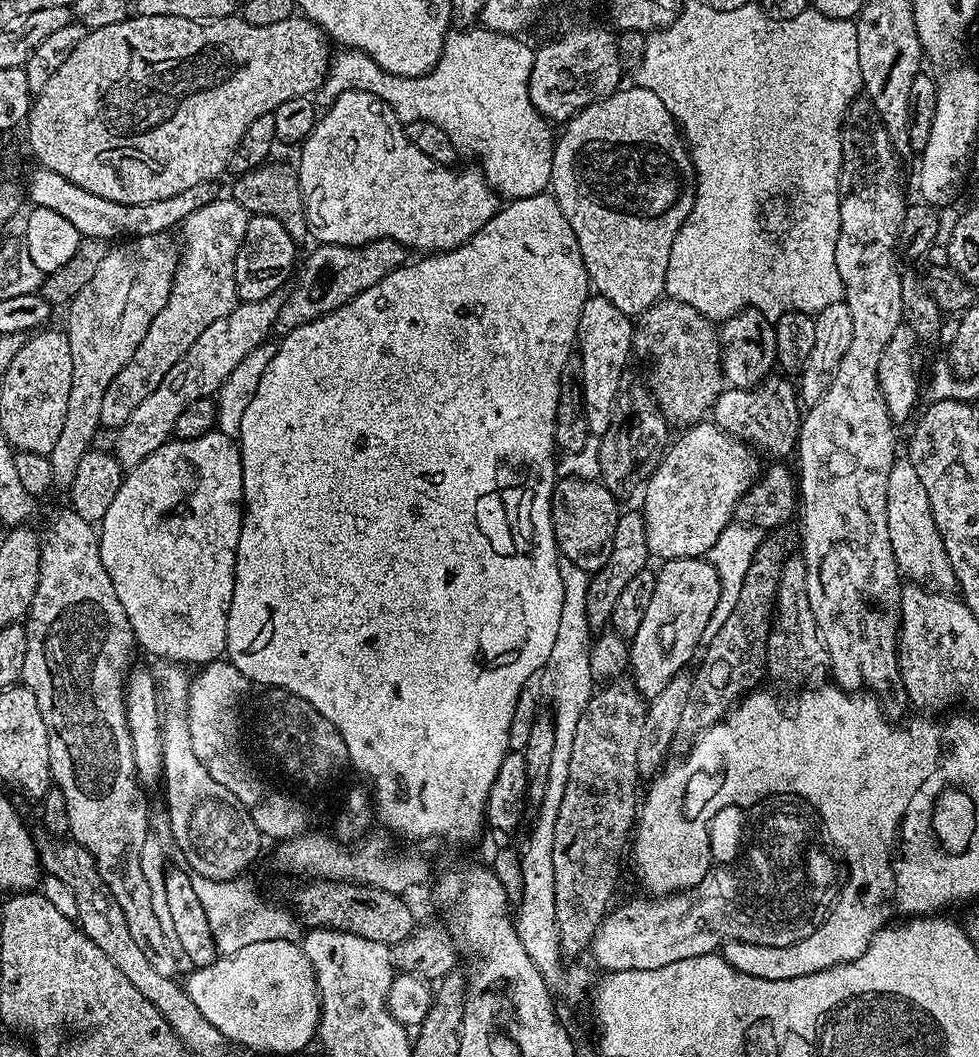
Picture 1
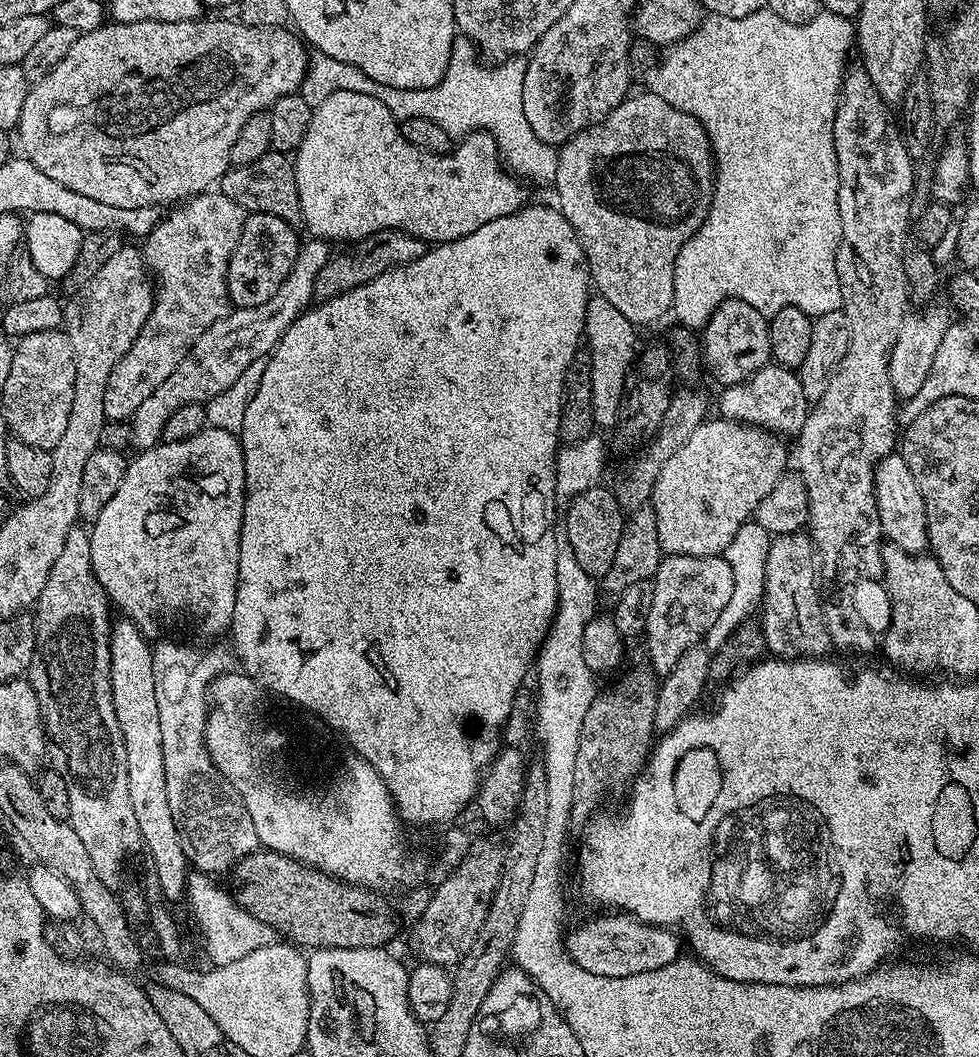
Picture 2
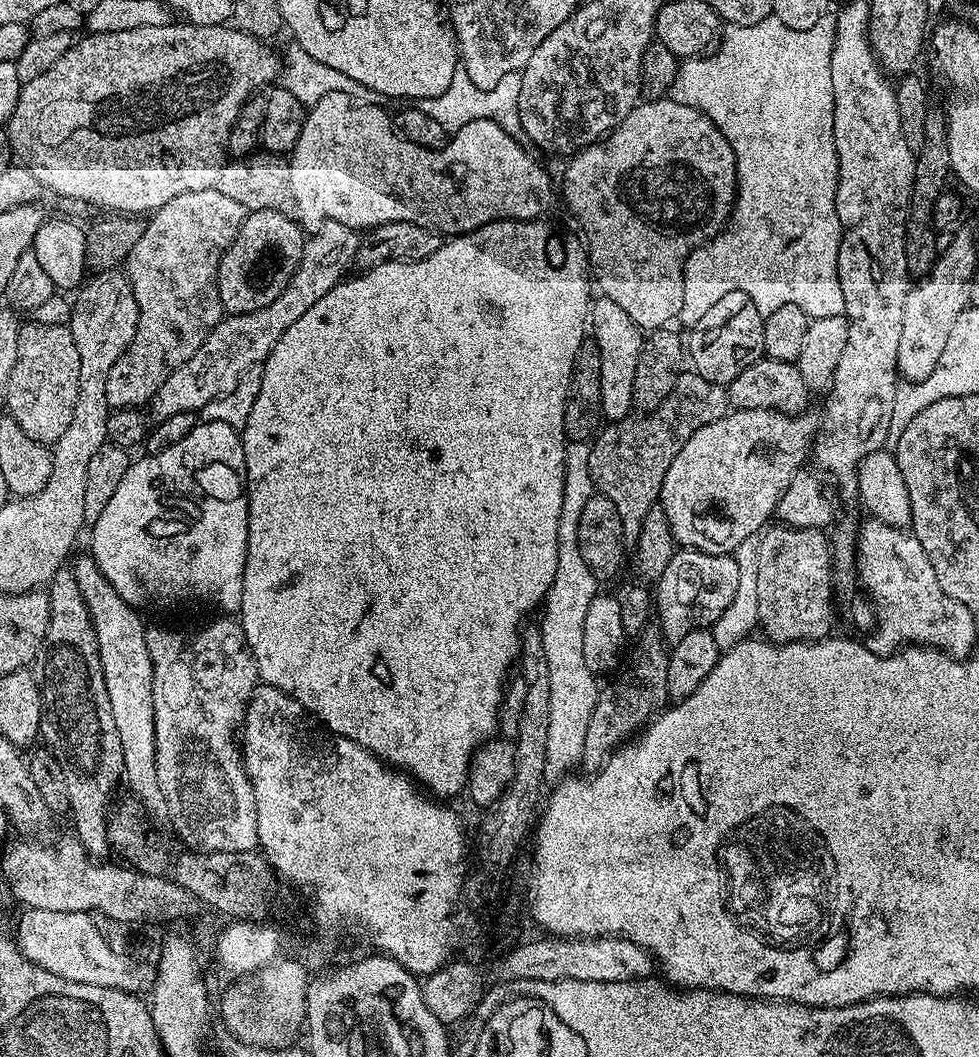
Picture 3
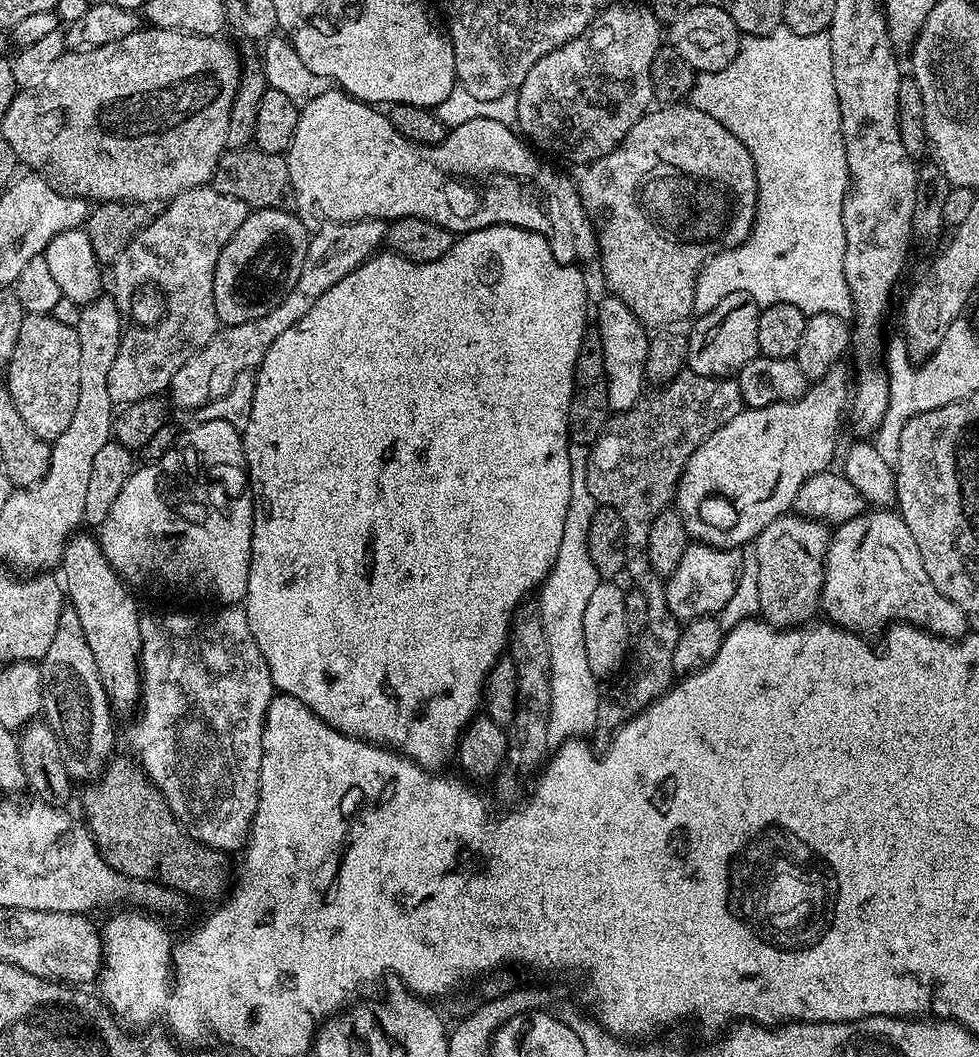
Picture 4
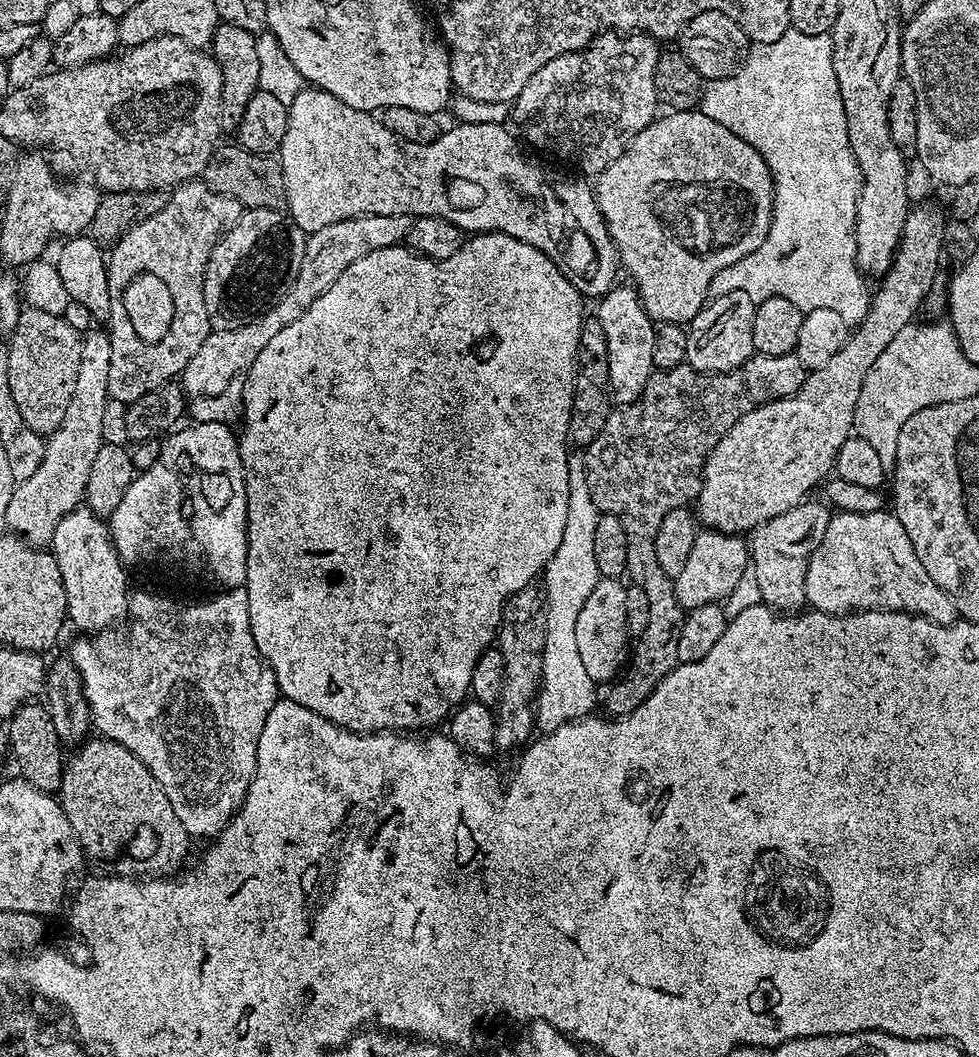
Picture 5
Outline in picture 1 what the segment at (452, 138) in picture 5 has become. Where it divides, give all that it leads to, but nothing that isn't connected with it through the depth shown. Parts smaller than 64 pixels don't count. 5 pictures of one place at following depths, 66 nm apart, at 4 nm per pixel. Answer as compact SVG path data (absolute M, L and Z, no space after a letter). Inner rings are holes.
M343 92L335 102L327 105L328 112L317 119L314 130L306 137L300 152L300 164L298 163L298 171L300 173L300 189L304 195L304 209L308 215L308 226L313 237L317 236L320 244L365 244L371 240L381 240L382 238L390 238L394 242L404 245L409 250L417 248L420 254L435 254L437 252L449 252L451 248L462 246L472 236L478 234L478 230L482 230L482 226L486 226L486 222L490 222L490 218L496 215L498 211L497 193L492 191L491 184L484 177L479 167L464 168L461 172L455 172L455 167L439 164L434 162L434 158L426 158L426 154L422 154L422 150L418 150L418 146L414 146L414 142L410 142L410 138L406 138L404 133L404 124L394 114L394 110L382 98L378 98L369 92Z

